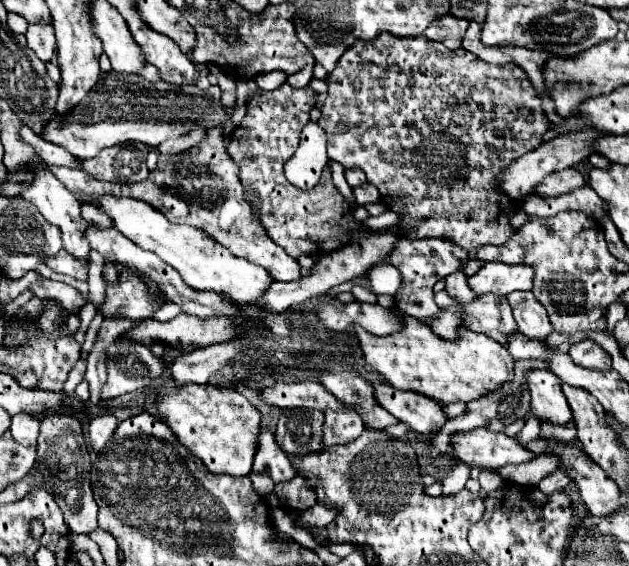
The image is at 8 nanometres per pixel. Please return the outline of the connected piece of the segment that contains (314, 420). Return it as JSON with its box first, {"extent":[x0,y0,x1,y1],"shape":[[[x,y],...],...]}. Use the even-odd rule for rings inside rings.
{"extent":[277,408,323,456],"shape":[[[287,408],[277,422],[277,442],[289,456],[319,450],[323,412],[307,408]]]}

